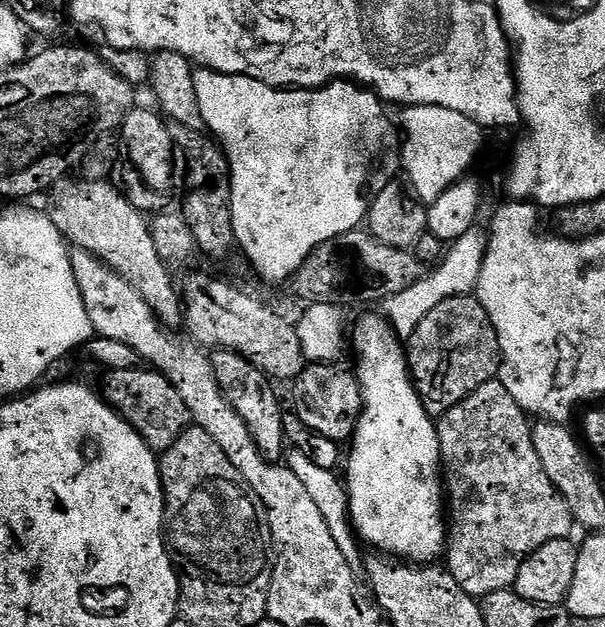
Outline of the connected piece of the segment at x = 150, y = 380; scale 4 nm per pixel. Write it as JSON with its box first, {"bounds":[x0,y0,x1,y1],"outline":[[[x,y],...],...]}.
{"bounds":[103,368,191,452],"outline":[[[138,368],[135,370],[110,370],[104,375],[105,390],[103,397],[139,436],[155,452],[163,452],[179,440],[179,436],[191,425],[189,409],[183,396],[179,396],[179,388],[171,384],[162,374],[152,368]]]}

